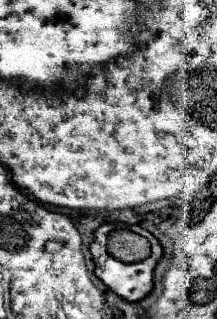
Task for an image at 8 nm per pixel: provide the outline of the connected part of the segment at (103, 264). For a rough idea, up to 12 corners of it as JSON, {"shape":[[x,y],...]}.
{"shape":[[114,223],[94,231],[90,253],[96,275],[122,299],[140,301],[152,291],[162,247],[138,263],[106,251]]}

